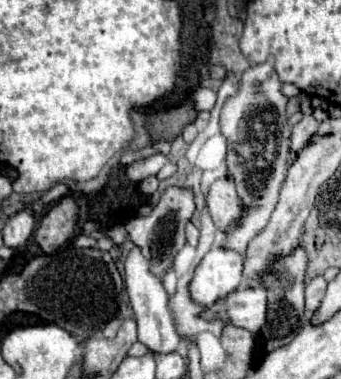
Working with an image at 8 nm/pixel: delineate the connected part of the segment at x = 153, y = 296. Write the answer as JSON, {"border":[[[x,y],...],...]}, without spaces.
{"border":[[[134,247],[126,257],[126,291],[136,313],[138,324],[138,341],[153,353],[170,354],[180,347],[180,337],[172,323],[172,313],[168,309],[168,295],[162,287],[162,281],[150,273],[148,261],[142,257],[138,247]]]}

